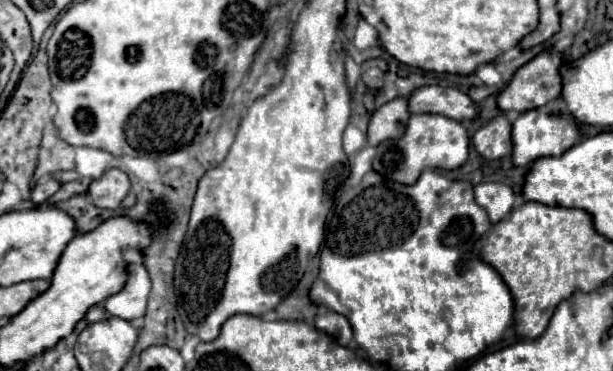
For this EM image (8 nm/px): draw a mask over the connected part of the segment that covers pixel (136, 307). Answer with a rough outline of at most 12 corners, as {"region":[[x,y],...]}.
{"region":[[129,264],[119,294],[103,302],[123,320],[145,316],[151,278],[145,266]]}

